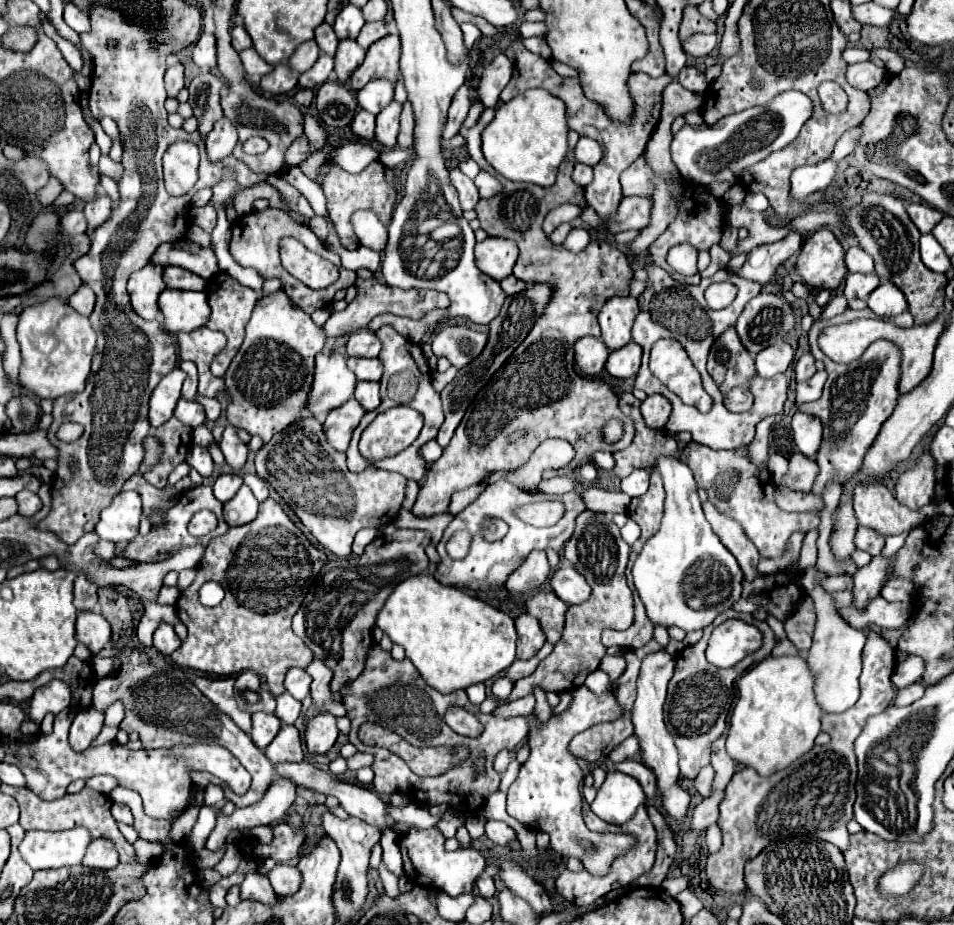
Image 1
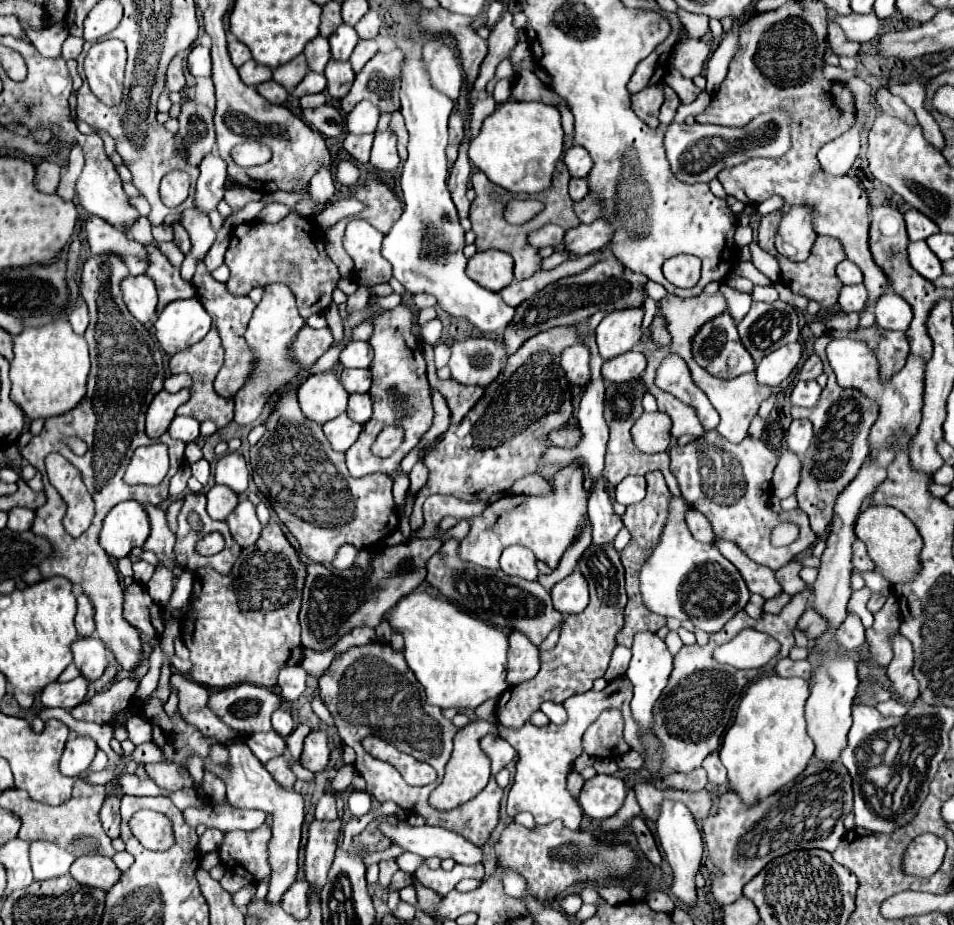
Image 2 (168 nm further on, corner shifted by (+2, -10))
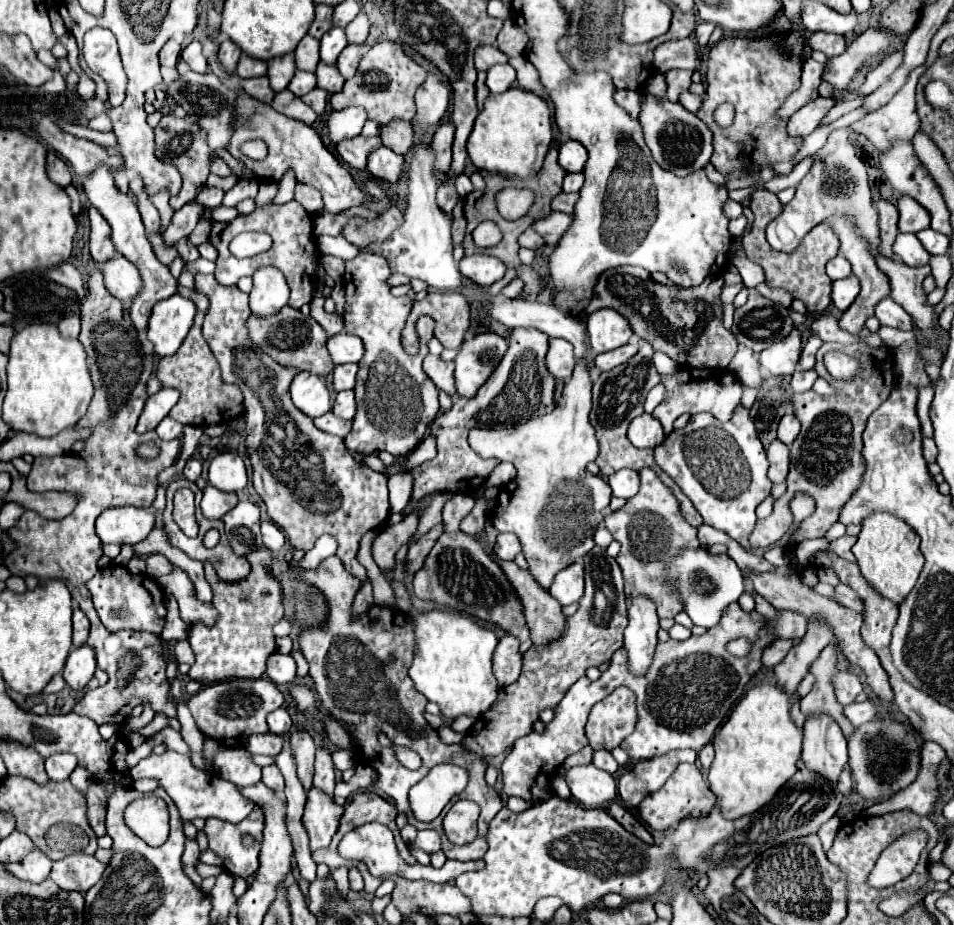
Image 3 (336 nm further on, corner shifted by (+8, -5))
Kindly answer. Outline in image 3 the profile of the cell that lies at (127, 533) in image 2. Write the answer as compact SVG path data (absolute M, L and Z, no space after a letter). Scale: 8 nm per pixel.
M116 506L104 510L96 520L96 532L104 544L138 544L154 528L154 514L146 508Z

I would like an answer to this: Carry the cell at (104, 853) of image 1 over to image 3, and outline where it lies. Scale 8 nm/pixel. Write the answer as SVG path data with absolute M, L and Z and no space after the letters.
M78 852L54 862L50 878L58 886L62 886L62 890L88 892L102 878L104 870L106 870L106 864L102 864L94 856Z

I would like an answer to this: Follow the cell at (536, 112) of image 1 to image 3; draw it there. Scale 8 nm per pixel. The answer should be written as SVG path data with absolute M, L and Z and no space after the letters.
M510 88L502 94L490 94L484 110L478 114L468 138L468 158L478 170L502 174L508 178L530 178L542 168L544 156L552 142L550 106L532 92Z

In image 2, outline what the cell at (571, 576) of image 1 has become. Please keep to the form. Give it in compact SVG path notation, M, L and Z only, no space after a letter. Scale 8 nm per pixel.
M578 569L564 577L562 581L558 581L552 587L550 595L554 609L560 611L562 615L582 613L588 607L588 583Z

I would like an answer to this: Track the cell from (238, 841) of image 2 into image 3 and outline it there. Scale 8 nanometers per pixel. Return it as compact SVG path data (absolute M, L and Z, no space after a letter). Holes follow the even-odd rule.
M254 808L252 814L244 818L240 824L210 818L206 820L204 832L208 836L208 848L222 858L224 868L232 876L248 880L258 870L262 828L264 828L264 814L260 808ZM246 834L254 840L250 846L244 846L242 838Z

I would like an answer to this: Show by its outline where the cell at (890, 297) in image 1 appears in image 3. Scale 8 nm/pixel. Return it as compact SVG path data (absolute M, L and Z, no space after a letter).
M890 296L876 306L876 318L882 326L898 328L898 330L912 330L912 320L902 306L898 306Z

